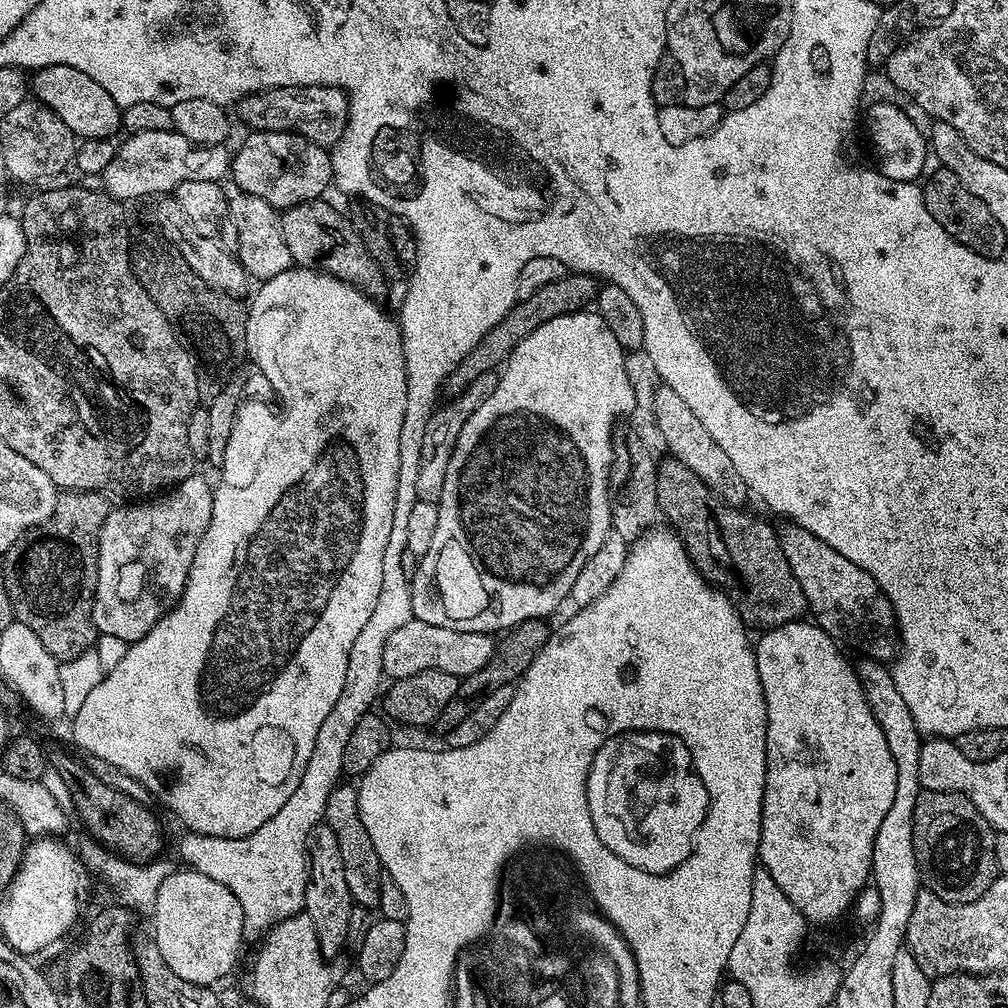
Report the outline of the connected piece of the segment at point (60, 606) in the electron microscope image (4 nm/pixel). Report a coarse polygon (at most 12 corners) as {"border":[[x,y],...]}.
{"border":[[65,491],[2,556],[16,620],[61,662],[96,643],[103,492]]}

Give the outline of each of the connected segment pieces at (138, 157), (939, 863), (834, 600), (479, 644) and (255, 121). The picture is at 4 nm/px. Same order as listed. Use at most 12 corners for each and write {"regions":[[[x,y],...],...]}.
{"regions":[[[175,130],[133,132],[106,166],[103,191],[121,202],[220,182],[224,144]],[[921,791],[923,887],[974,902],[996,880],[996,832],[959,792]],[[780,528],[811,619],[869,660],[898,656],[884,591],[810,530]],[[413,618],[386,638],[385,677],[482,670],[486,632],[430,626]],[[268,88],[239,101],[253,132],[296,132],[331,149],[344,139],[348,93]]]}

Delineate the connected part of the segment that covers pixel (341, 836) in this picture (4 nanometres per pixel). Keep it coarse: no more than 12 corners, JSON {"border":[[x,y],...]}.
{"border":[[355,783],[326,798],[357,905],[379,909],[380,859],[358,815]]}

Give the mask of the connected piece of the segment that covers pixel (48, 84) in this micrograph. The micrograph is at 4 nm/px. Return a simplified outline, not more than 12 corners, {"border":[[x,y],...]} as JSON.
{"border":[[76,65],[30,76],[31,95],[80,140],[121,131],[121,108]]}

